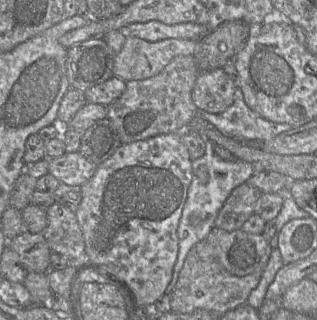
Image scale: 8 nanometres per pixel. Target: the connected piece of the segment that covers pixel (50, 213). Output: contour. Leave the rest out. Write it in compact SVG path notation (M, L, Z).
M55 202L46 209L47 227L42 233L51 252L64 256L68 267L89 261L85 241L75 212Z

